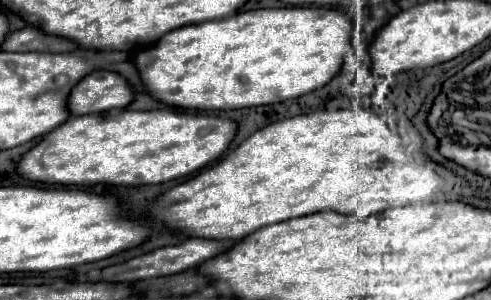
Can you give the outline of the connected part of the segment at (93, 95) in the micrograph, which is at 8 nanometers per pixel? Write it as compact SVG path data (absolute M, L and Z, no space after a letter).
M97 70L91 72L91 76L85 76L75 90L71 90L69 108L75 116L99 114L111 108L125 108L133 102L133 98L135 92L121 74Z

